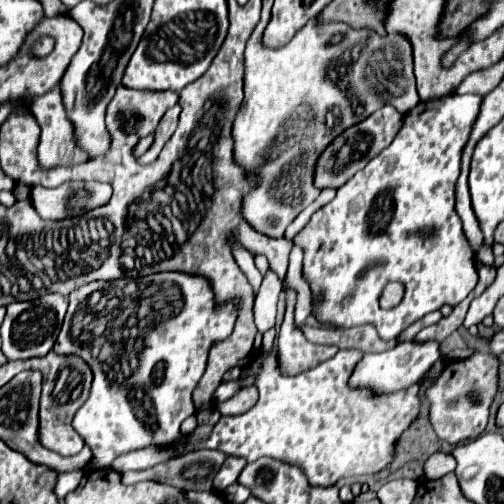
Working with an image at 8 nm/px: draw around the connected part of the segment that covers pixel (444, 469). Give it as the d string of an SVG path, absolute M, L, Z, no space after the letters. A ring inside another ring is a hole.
M434 453L428 457L424 465L424 475L426 479L440 479L454 469L456 469L456 459L450 453Z

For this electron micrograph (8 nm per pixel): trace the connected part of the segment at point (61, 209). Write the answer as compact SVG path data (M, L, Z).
M98 181L88 183L62 183L56 189L32 187L32 205L36 213L46 221L60 221L66 217L76 217L96 207L102 207L112 197L112 187Z

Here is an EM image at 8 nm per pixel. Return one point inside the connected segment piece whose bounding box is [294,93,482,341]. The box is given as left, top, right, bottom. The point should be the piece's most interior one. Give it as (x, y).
(400, 211)

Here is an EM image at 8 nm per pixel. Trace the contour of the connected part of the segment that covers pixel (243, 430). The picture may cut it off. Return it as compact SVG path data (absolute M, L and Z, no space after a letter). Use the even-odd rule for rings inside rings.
M272 349L266 355L264 365L262 365L262 373L256 379L260 399L252 409L248 409L242 415L232 415L232 417L222 415L220 421L214 425L210 439L198 447L178 449L178 451L174 451L174 449L138 449L138 451L126 453L124 457L118 457L112 463L112 469L122 471L122 473L134 471L134 469L148 469L152 465L158 465L158 463L170 459L170 457L178 457L178 455L184 455L188 451L208 447L208 449L220 449L228 455L244 457L248 463L252 463L260 457L272 457L272 459L278 459L282 463L298 465L302 469L302 473L308 477L308 481L312 485L320 485L320 487L330 487L338 479L350 477L350 475L378 473L380 469L384 469L390 463L394 441L402 435L402 431L410 425L410 421L416 419L416 415L420 411L418 385L412 385L408 389L396 391L396 393L380 397L380 399L364 389L360 389L360 391L350 389L348 377L350 377L356 361L360 361L360 357L362 357L360 351L338 351L332 359L320 363L318 367L314 367L310 371L304 371L296 377L282 377L278 371L276 349Z

